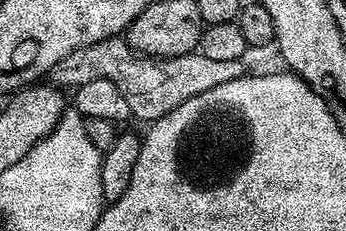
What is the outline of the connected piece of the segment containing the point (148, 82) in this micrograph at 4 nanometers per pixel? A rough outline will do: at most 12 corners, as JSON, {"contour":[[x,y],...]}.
{"contour":[[126,38],[71,52],[49,77],[76,89],[109,79],[132,116],[163,118],[244,76],[198,51],[138,59]]}

